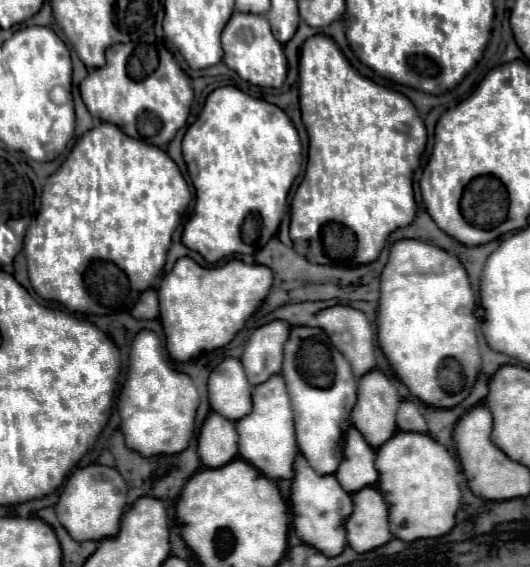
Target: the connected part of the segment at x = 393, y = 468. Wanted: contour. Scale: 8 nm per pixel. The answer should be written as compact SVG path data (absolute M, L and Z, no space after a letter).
M397 431L377 449L375 467L379 471L377 487L389 509L389 527L397 539L415 541L451 531L461 503L461 489L457 483L459 467L441 443L425 433Z

